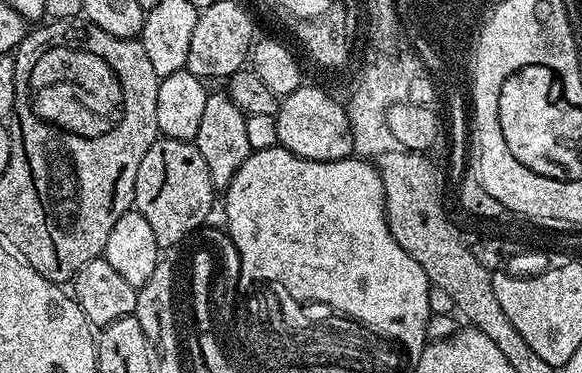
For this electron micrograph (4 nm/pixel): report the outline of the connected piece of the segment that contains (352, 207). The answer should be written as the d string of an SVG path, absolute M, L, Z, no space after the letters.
M281 145L263 151L251 151L244 161L244 165L240 165L240 169L236 169L236 177L232 177L232 181L224 188L224 195L226 195L226 231L230 234L235 249L238 250L238 263L242 266L242 269L240 269L242 275L278 279L286 287L289 287L294 295L301 296L304 299L327 300L334 306L342 307L342 310L350 311L358 318L365 319L370 327L376 327L378 331L402 339L403 343L410 347L410 351L414 352L414 355L420 354L426 348L428 342L426 326L432 320L429 307L429 291L432 284L429 277L424 273L424 269L420 269L420 265L416 261L412 261L412 257L408 257L408 253L404 253L404 249L400 249L400 245L394 240L388 229L384 185L378 168L373 162L359 157L347 157L327 163L312 161L292 153L287 147Z

